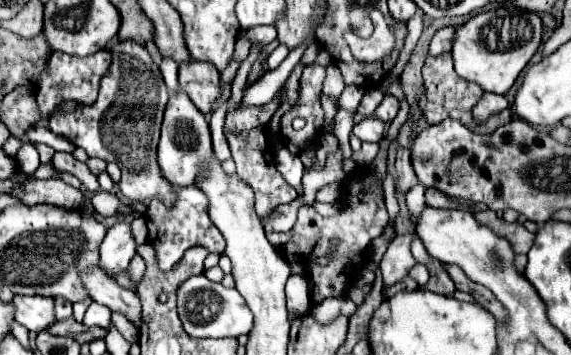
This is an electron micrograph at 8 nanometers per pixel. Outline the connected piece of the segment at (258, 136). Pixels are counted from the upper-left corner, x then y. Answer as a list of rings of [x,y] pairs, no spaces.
[[[270,101],[268,105],[260,105],[260,107],[250,107],[244,111],[238,111],[238,105],[234,109],[228,111],[226,115],[226,125],[224,125],[224,135],[230,143],[230,151],[232,151],[232,159],[236,163],[238,169],[238,177],[242,181],[246,181],[252,191],[254,191],[254,201],[256,201],[256,213],[262,217],[266,217],[274,207],[282,205],[282,203],[290,203],[298,197],[296,189],[290,187],[278,171],[274,171],[274,163],[272,157],[268,155],[268,145],[266,145],[266,125],[270,121],[270,117],[274,115],[278,107],[278,101]]]

